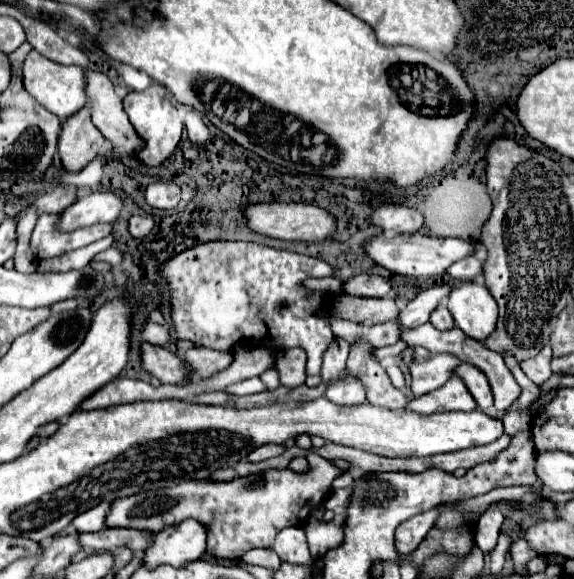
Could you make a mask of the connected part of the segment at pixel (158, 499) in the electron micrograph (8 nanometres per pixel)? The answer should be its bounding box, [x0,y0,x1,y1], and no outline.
[106,452,346,558]

